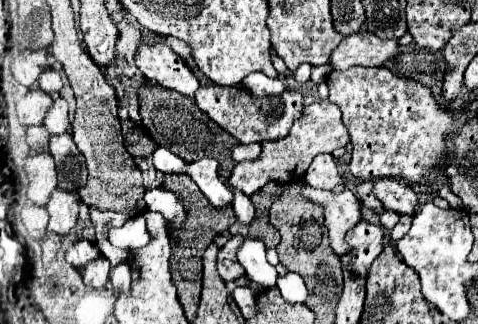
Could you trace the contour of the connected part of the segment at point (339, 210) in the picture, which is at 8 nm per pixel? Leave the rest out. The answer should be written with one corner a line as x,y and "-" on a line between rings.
303,184
303,194
305,198
325,208
325,228
329,230
331,248
339,258
345,256
345,252
349,252
345,234
361,222
361,206
355,194
353,192
333,194
325,190
315,190
307,184

